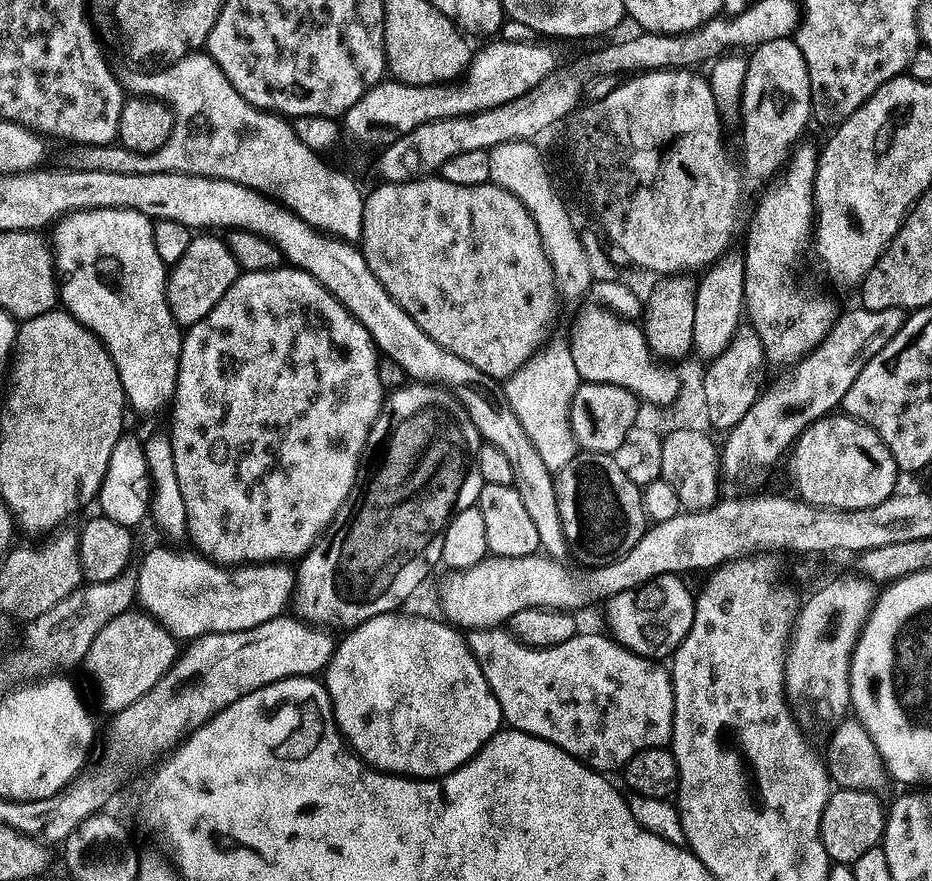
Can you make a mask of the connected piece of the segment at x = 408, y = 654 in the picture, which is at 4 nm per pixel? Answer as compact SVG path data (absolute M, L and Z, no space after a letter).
M388 610L380 615L384 616L372 614L368 620L357 623L353 627L356 629L344 641L342 639L339 641L336 653L325 669L324 685L328 695L332 697L334 717L336 716L336 720L334 719L335 727L346 741L347 747L369 769L405 779L427 780L429 782L441 780L457 772L460 768L464 768L474 757L477 757L487 746L490 746L490 740L500 733L506 724L502 714L502 706L499 704L496 695L492 693L492 687L486 682L480 663L469 650L467 639L451 624L441 622L436 618L428 619L421 614L403 616L400 610Z

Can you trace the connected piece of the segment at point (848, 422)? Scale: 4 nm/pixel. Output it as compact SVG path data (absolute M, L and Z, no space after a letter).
M847 415L832 416L811 425L794 448L799 497L817 509L837 512L866 511L888 504L898 469L879 434Z

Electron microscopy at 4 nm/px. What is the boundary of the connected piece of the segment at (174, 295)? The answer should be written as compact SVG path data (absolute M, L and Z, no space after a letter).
M200 234L192 241L184 258L171 269L168 278L168 308L181 329L187 330L206 318L239 279L242 269L231 247L212 236Z

